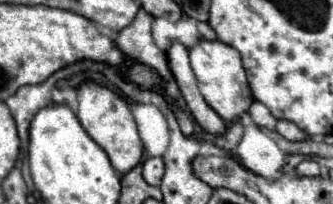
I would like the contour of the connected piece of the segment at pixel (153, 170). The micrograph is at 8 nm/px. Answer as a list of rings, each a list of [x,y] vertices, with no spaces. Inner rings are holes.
[[[147,158],[143,162],[143,178],[145,178],[147,184],[159,186],[161,178],[163,178],[163,172],[165,172],[163,158]]]

